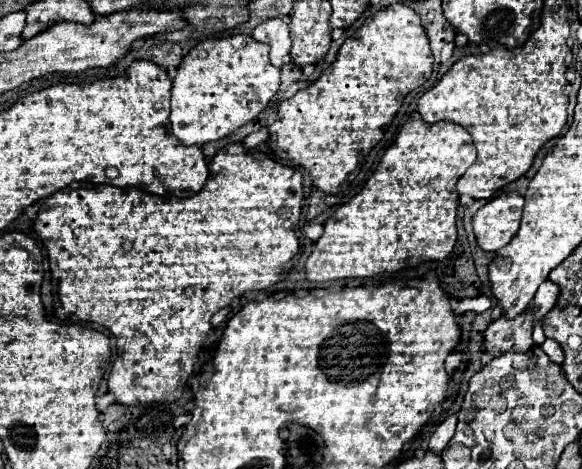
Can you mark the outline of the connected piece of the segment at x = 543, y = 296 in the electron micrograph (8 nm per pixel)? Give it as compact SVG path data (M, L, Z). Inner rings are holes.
M550 279L540 285L540 289L536 291L536 297L534 297L534 301L532 301L534 321L542 319L542 317L548 313L548 309L552 309L552 307L556 305L556 299L558 299L558 295L560 295L558 291L560 291L558 285L552 283Z

